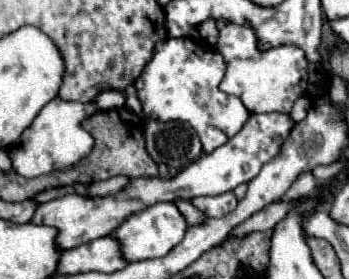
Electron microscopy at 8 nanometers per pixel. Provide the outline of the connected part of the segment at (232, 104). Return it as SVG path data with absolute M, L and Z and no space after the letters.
M167 37L155 45L155 55L135 81L139 101L143 105L145 119L185 121L189 123L203 143L203 151L211 153L225 143L227 133L239 133L249 119L247 107L235 95L219 91L227 63L217 49L191 37Z

